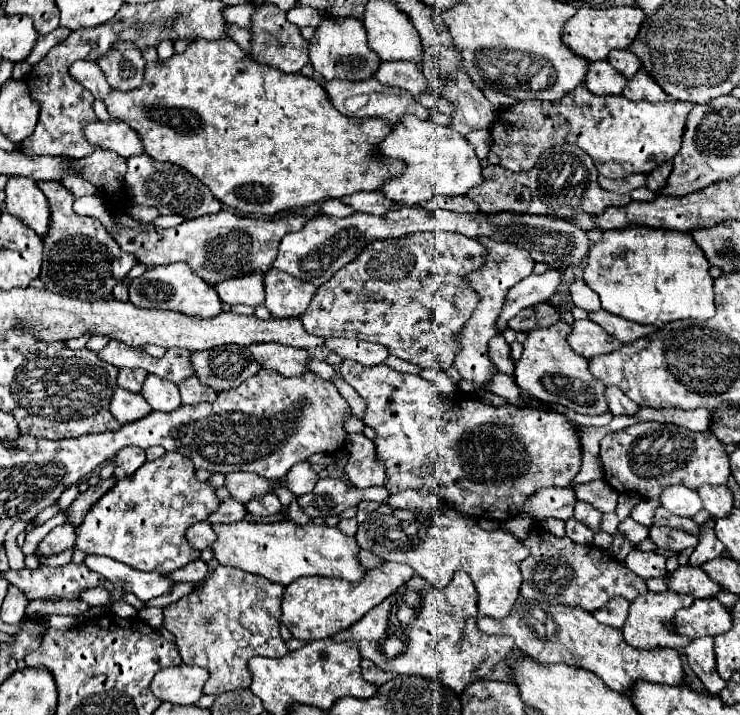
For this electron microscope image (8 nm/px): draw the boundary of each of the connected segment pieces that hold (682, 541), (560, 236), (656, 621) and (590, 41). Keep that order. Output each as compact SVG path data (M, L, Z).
M651 527L651 539L659 549L667 551L683 551L687 547L697 547L699 539L687 531L671 529L671 527Z
M407 207L393 209L385 215L369 215L369 213L353 213L345 219L319 213L311 221L305 223L305 227L297 233L287 233L281 239L277 259L273 261L273 267L315 283L323 285L329 281L335 271L339 271L343 265L359 257L359 253L373 241L385 241L385 239L397 239L407 237L415 231L449 231L449 233L461 233L469 239L483 239L489 237L493 241L511 243L517 245L533 257L533 261L547 263L551 269L565 271L573 265L579 265L591 251L591 241L587 237L587 229L579 227L575 221L559 219L559 217L543 217L543 215L519 215L511 211L501 213L455 213L455 211L429 211L423 207Z
M649 591L649 595L643 595L643 599L635 599L635 603L631 603L627 623L623 625L625 641L635 649L659 649L659 647L673 647L679 651L685 649L689 645L689 639L675 633L673 617L679 609L685 609L691 605L693 605L691 595L683 595L675 591L663 591L663 593Z
M581 7L571 17L571 21L567 21L563 41L571 47L571 51L577 51L577 55L589 61L601 61L607 59L609 51L613 49L627 49L631 41L637 37L643 19L645 15L639 7L611 7L611 9Z

